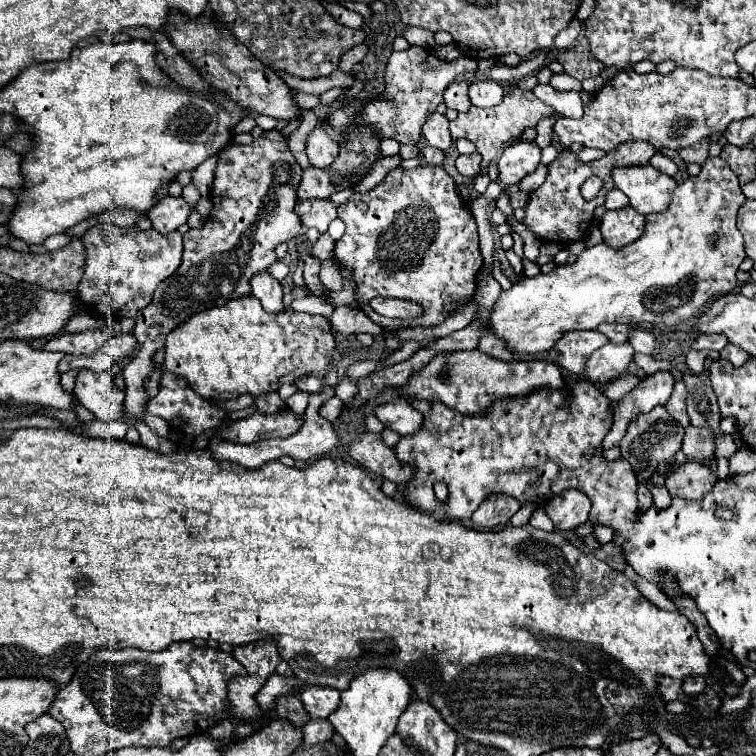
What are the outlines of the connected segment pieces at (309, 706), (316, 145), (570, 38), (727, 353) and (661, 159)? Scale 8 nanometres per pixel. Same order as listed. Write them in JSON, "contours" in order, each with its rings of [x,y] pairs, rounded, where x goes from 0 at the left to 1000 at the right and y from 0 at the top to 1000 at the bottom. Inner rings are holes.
{"contours":[[[[409,907],[398,918],[398,926],[411,950],[433,950],[440,939],[446,939],[448,918],[448,913],[440,913],[435,907]]],[[[427,159],[419,161],[419,167],[409,175],[406,180],[406,193],[403,193],[403,201],[409,206],[409,214],[414,220],[438,220],[440,212],[446,209],[448,204],[448,190],[430,175],[427,169]]],[[[758,24],[755,32],[753,32],[747,40],[742,40],[742,42],[737,45],[731,61],[734,61],[737,66],[747,66],[747,63],[753,63],[753,61],[763,53],[766,45],[769,45],[769,29],[766,29],[763,24]]],[[[962,455],[951,468],[954,474],[964,476],[970,484],[983,484],[991,476],[991,468],[985,468],[985,463],[980,463],[978,458],[967,458],[967,455]]],[[[869,201],[869,204],[861,209],[861,220],[869,222],[869,225],[874,225],[874,228],[880,228],[880,230],[885,230],[885,233],[898,230],[898,220],[896,220],[888,209],[877,206],[874,201]]]]}

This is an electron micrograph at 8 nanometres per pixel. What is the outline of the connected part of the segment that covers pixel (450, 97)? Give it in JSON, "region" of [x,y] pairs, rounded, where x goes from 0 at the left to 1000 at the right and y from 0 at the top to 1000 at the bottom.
{"region":[[[599,108],[591,114],[589,119],[589,138],[591,143],[597,146],[604,146],[604,148],[618,148],[623,143],[623,135],[620,135],[620,127],[618,127],[618,108]]]}

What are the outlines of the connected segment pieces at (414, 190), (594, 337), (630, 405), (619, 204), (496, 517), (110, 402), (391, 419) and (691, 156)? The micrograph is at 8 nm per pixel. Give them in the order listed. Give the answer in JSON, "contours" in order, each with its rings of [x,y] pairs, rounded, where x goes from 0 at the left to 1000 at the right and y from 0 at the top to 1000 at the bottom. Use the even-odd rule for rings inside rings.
{"contours":[[[[557,220],[549,225],[522,222],[512,230],[507,241],[501,241],[493,251],[483,257],[467,257],[462,267],[448,272],[448,288],[456,294],[459,304],[454,315],[443,323],[443,339],[451,347],[470,357],[467,368],[470,386],[478,407],[501,431],[509,437],[509,454],[513,466],[530,460],[533,452],[522,443],[533,434],[573,434],[581,431],[602,407],[623,399],[631,381],[631,360],[639,352],[639,341],[634,333],[634,310],[626,283],[615,275],[615,267],[607,257],[602,257],[602,238],[583,220]],[[496,392],[507,394],[541,394],[560,402],[562,415],[544,423],[530,421],[507,421],[491,405],[488,397]]],[[[761,437],[761,439],[745,442],[745,447],[737,450],[737,458],[726,463],[726,471],[745,489],[755,495],[771,495],[779,468],[784,468],[798,455],[803,455],[803,447],[798,442],[787,437],[776,437],[776,439]]],[[[872,489],[861,497],[856,497],[824,529],[819,529],[813,537],[813,548],[811,548],[811,563],[798,582],[798,593],[819,590],[821,579],[827,577],[829,561],[835,558],[837,550],[843,550],[848,545],[858,545],[869,534],[880,534],[890,519],[890,508],[893,508],[890,497]]],[[[819,249],[806,251],[806,257],[800,259],[800,275],[803,278],[819,278],[819,275],[827,275],[829,270],[832,270],[832,265],[827,257],[821,257]]],[[[649,653],[623,683],[623,690],[634,701],[657,701],[665,698],[673,685],[687,675],[687,664],[671,653]]],[[[107,489],[102,495],[97,521],[131,556],[163,556],[165,519],[155,513],[144,492]]],[[[525,526],[517,534],[507,534],[496,542],[496,550],[512,563],[528,571],[530,577],[549,574],[560,563],[560,548],[552,545],[538,529]]],[[[927,185],[922,188],[922,193],[909,193],[906,198],[896,198],[896,204],[901,206],[903,214],[919,214],[919,217],[930,217],[935,212],[935,196],[938,196],[938,188],[935,185]]]]}

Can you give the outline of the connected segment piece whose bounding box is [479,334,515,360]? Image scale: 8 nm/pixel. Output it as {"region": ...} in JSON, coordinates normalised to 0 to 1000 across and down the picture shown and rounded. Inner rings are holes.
{"region":[[[642,442],[634,452],[634,463],[649,468],[652,474],[660,476],[679,476],[681,468],[676,463],[668,463],[668,452],[663,452],[663,447],[652,447],[652,442]]]}

